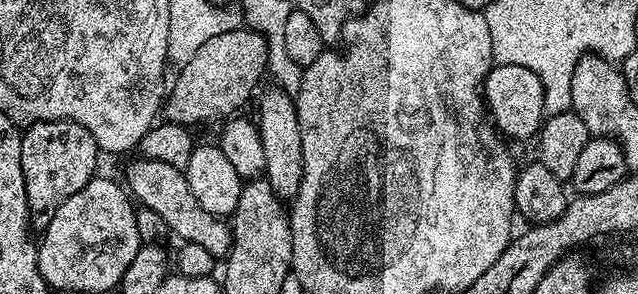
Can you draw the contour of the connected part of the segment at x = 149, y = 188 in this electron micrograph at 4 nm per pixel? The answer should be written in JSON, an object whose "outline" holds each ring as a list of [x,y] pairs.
{"outline":[[[139,158],[137,162],[126,171],[125,186],[129,194],[141,206],[152,209],[152,213],[156,213],[159,217],[164,217],[167,228],[171,232],[175,231],[182,243],[195,242],[196,245],[204,246],[215,257],[229,255],[232,242],[231,224],[208,213],[208,209],[199,205],[196,196],[192,194],[192,189],[188,189],[185,174],[177,167],[164,165],[162,161],[155,159]]]}

